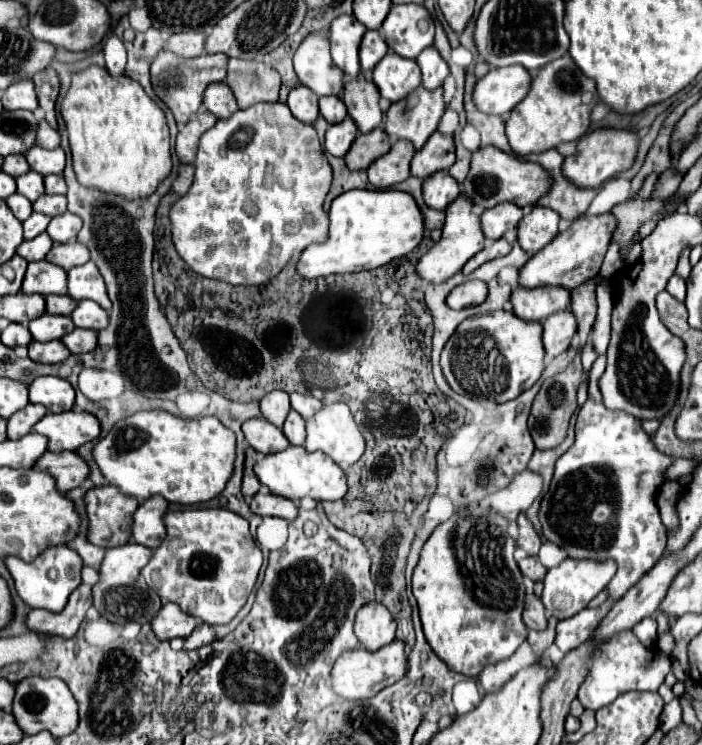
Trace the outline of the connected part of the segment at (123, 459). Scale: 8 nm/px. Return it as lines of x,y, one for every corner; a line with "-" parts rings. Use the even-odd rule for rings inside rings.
143,410
119,420
109,434
99,440
93,448
93,458
111,486
117,486
123,494
137,498
139,502
147,500
153,494
163,496
169,502
177,504
197,504
207,502
223,492
235,462
235,434
225,428
215,416
203,418
179,418
165,410

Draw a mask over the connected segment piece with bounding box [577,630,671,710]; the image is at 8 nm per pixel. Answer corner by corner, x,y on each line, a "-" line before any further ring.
621,632
613,640
605,642
601,650
597,650
593,666
585,678
585,682
579,688
577,700
583,708
599,710
607,704
611,704
619,694
629,690
657,690
665,676
671,672
671,660
661,654
657,648
645,648
639,644
639,640
633,636
633,632

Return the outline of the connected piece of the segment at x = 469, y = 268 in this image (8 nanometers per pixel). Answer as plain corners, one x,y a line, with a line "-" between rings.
501,238
501,240
497,240
497,242
489,242
481,252
477,252
465,266
463,266
463,274
465,276
469,276
475,268
479,268
481,264
485,264
485,262
489,262
489,260
493,260
493,258
499,258
499,256
505,256
505,254
509,254
511,252
511,244
505,240
505,238

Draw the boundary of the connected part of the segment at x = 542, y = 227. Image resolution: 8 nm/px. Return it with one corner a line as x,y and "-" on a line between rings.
533,206
533,212
529,216
523,216
523,220
519,222
517,228
519,246
531,256
537,254
547,244
551,244
551,240
557,236
559,232
557,224
559,224
557,212
553,212
551,208

